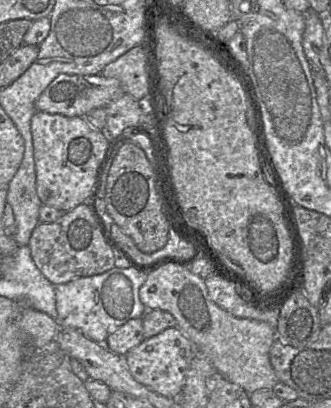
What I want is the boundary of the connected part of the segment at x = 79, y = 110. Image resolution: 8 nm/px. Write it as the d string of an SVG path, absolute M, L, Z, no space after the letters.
M62 73L56 76L37 98L35 107L36 111L50 114L85 117L87 113L95 108L106 107L123 93L120 82L115 78L108 78L102 74L73 75Z

